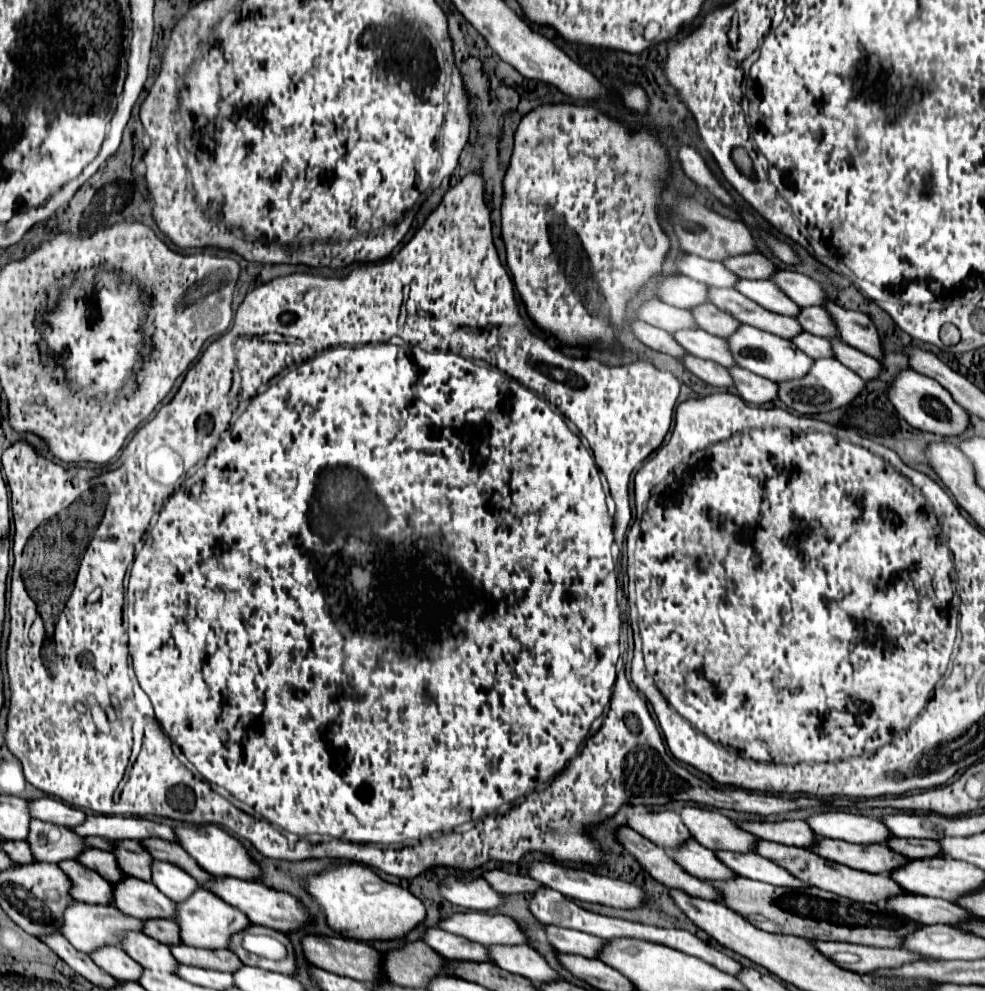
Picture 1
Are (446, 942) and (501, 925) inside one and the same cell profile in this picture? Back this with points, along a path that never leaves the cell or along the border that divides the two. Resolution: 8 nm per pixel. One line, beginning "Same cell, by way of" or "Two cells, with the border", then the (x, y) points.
Two cells, with the border (439, 927), (447, 930), (447, 932), (451, 932), (451, 934), (458, 934), (463, 936), (463, 938), (468, 938), (473, 942), (478, 942), (488, 947)

